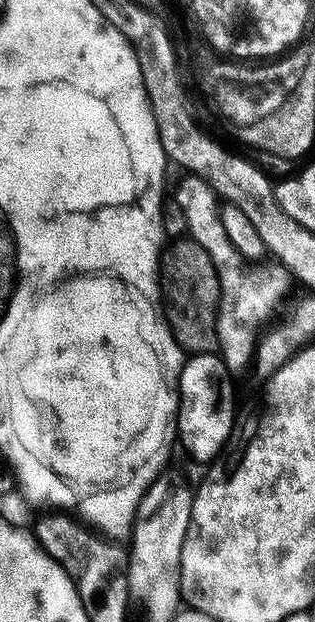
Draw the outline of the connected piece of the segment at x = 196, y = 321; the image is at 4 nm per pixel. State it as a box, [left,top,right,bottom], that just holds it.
[159,236,221,354]

